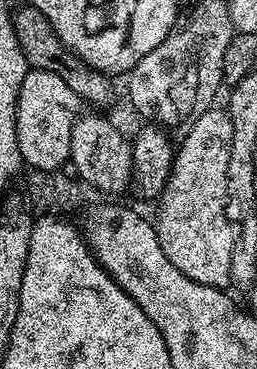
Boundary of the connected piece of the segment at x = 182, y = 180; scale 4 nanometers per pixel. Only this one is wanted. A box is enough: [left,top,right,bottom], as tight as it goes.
[155,107,235,289]

